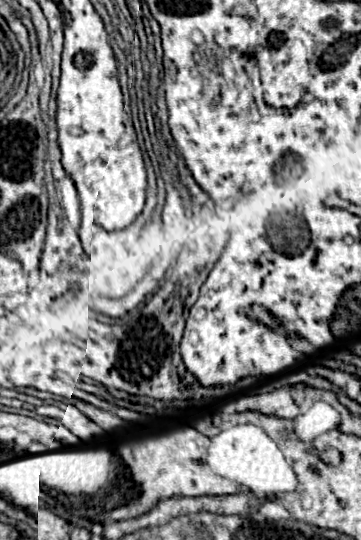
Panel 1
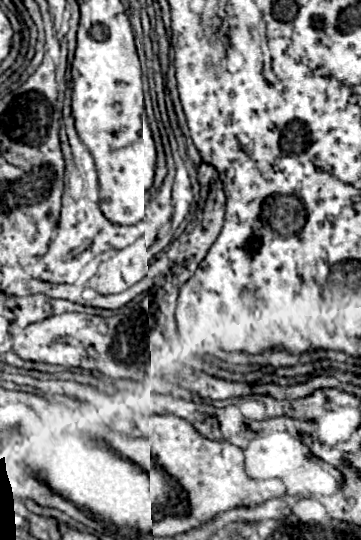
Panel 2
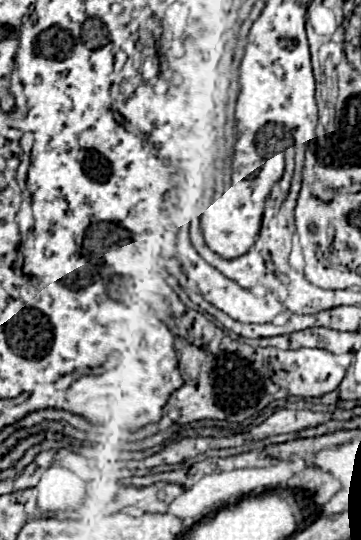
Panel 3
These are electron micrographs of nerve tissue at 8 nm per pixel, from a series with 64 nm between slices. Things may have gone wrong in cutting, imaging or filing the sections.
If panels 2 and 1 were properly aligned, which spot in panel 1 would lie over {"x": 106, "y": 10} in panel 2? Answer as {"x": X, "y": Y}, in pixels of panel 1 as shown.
{"x": 90, "y": 39}

